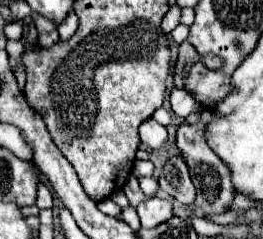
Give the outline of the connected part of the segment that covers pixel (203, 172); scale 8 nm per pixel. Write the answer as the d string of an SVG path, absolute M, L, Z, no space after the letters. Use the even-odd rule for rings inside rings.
M183 122L177 130L177 140L175 140L179 154L185 158L187 166L189 166L189 174L191 180L197 188L197 200L195 200L195 214L197 216L209 216L209 214L221 214L227 210L227 206L231 204L231 200L235 198L235 188L231 182L231 174L229 168L221 162L221 158L209 148L205 134L203 134L203 122L197 124L187 124Z

